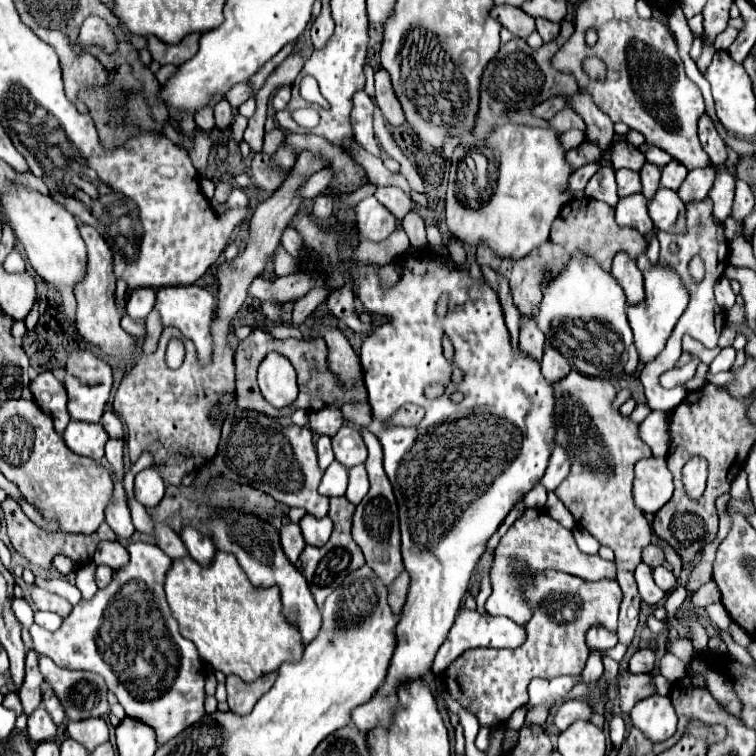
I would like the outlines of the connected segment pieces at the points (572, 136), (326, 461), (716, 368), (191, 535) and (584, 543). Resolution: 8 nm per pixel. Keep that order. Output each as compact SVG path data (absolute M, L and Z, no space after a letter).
M567 130L563 136L561 136L561 142L563 142L563 148L565 150L571 150L571 148L575 148L579 142L583 142L583 138L585 138L585 134L581 132L581 130Z
M321 436L317 440L317 454L319 454L319 466L321 466L321 470L327 470L327 466L335 460L329 436Z
M723 348L717 358L711 362L709 366L709 372L711 374L717 374L717 372L723 372L723 370L729 370L735 362L735 350L733 348Z
M185 526L181 532L179 532L183 544L187 546L189 554L193 560L197 560L199 564L209 564L213 560L213 554L215 554L215 544L209 536L201 534L197 528L193 526Z
M573 528L573 536L575 536L575 542L577 542L577 546L579 546L579 550L581 552L585 552L585 554L597 554L597 550L599 550L599 542L585 530L585 528Z

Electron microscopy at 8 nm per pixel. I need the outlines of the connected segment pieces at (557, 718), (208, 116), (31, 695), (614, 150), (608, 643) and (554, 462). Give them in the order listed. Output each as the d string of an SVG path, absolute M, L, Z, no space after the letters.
M567 700L567 702L563 702L561 706L555 708L553 724L559 730L565 730L571 722L575 722L579 718L589 720L589 716L591 716L591 706L585 700Z
M205 106L205 108L201 108L199 112L195 112L195 124L197 124L197 128L203 130L203 132L213 130L213 126L215 126L215 120L213 120L213 108Z
M33 652L27 654L23 686L17 690L25 714L31 714L31 712L41 704L41 684L45 682L45 680L43 680L43 674L39 672L39 658L37 658L35 654L33 654L33 656L31 656L31 654L33 654Z
M625 140L613 142L609 156L611 156L611 164L613 164L615 170L629 168L629 170L639 172L643 162L645 162L645 156L633 144L627 144Z
M603 626L591 628L587 632L587 646L591 650L599 650L599 652L607 652L609 648L613 648L617 644L617 636L609 630L605 630Z
M555 446L553 456L551 456L551 460L549 460L549 466L547 466L547 472L545 472L545 476L541 478L541 484L543 484L547 490L555 490L555 488L565 480L567 472L569 472L569 468L571 468L569 464L571 464L571 462L569 462L567 452L563 452L563 446Z

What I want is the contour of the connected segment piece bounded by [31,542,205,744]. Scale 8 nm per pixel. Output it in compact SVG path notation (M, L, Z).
M131 542L127 552L131 556L129 564L113 574L113 580L107 588L97 590L89 602L79 602L57 632L49 632L33 624L31 640L35 644L35 652L51 658L57 666L69 670L87 670L103 676L107 688L125 708L125 714L149 724L157 734L157 744L163 744L205 716L203 662L195 644L179 634L177 622L171 616L165 600L163 580L171 566L171 558L161 548L147 542Z

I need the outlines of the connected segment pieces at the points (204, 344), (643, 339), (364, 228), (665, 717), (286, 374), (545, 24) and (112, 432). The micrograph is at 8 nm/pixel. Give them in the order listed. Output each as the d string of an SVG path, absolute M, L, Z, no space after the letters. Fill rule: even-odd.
M167 286L167 288L159 288L157 290L157 298L155 298L155 308L161 316L161 324L165 326L175 326L177 330L183 332L183 336L187 336L197 350L197 358L201 364L209 364L211 356L213 356L213 336L211 336L211 324L215 320L215 298L199 286Z
M659 262L651 264L651 268L643 270L643 276L645 276L645 300L639 304L629 304L627 318L635 334L635 346L637 346L639 358L641 362L649 362L665 348L665 342L673 326L677 324L679 316L689 304L689 292L681 276L677 276L677 272L665 264L659 264Z
M369 196L361 200L355 208L355 226L357 234L361 240L371 240L371 242L381 242L385 240L395 228L397 228L395 216L375 200L375 196Z
M653 694L639 700L631 710L633 724L653 742L663 742L675 734L677 716L667 696Z
M271 352L261 362L257 382L263 398L275 408L287 408L297 400L299 388L295 380L295 368L277 352Z
M537 20L537 32L541 34L543 42L551 42L553 38L557 38L559 30L561 30L561 24L555 24L549 20Z
M105 412L103 418L101 418L101 426L105 428L105 432L109 434L109 438L115 438L115 440L121 440L123 438L123 426L121 426L121 420L113 414L113 412Z

